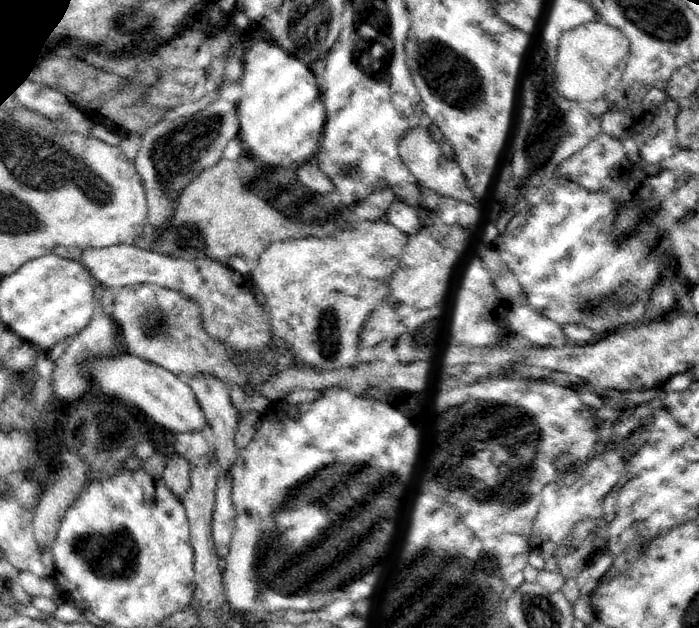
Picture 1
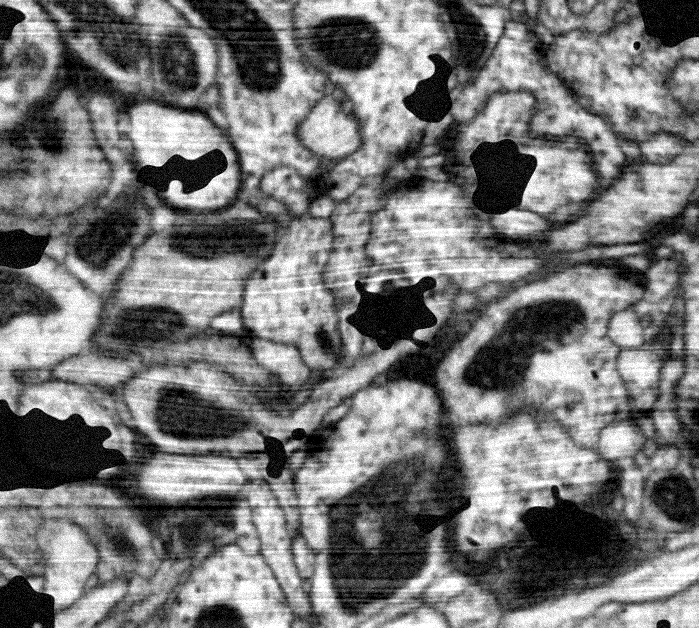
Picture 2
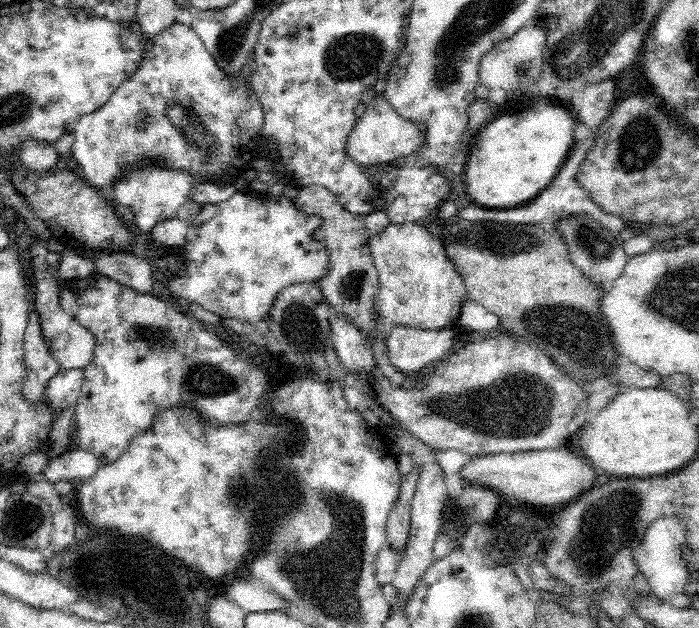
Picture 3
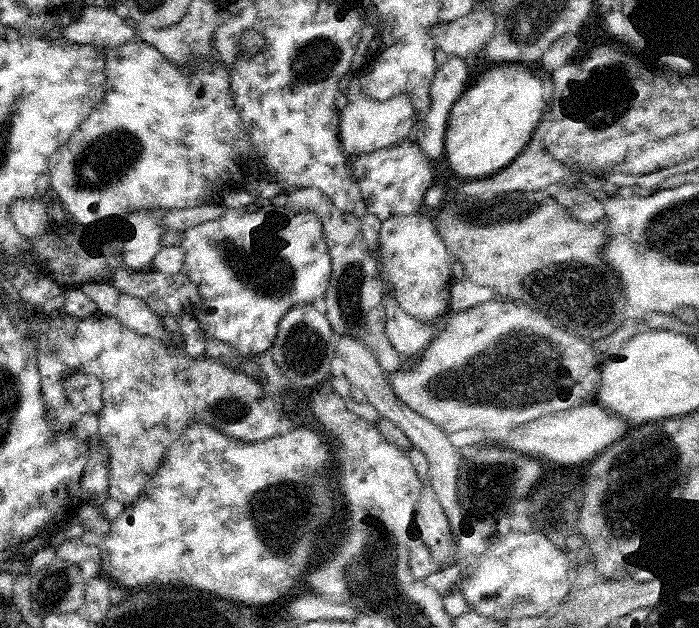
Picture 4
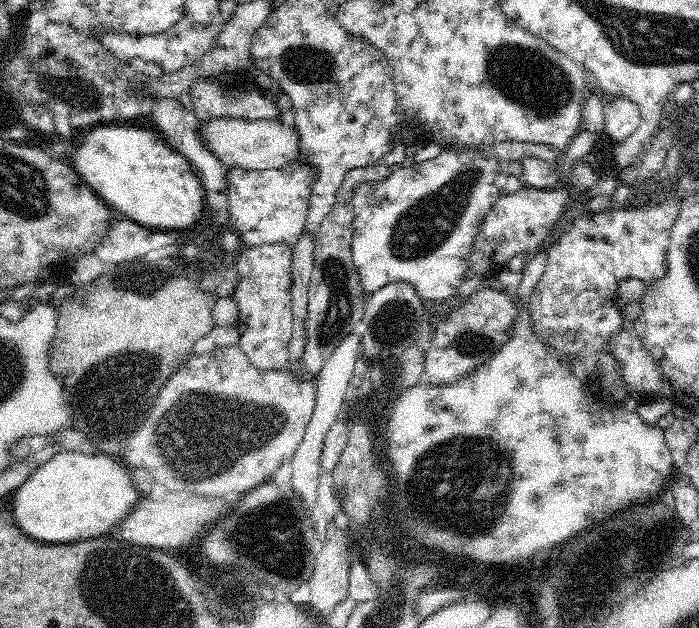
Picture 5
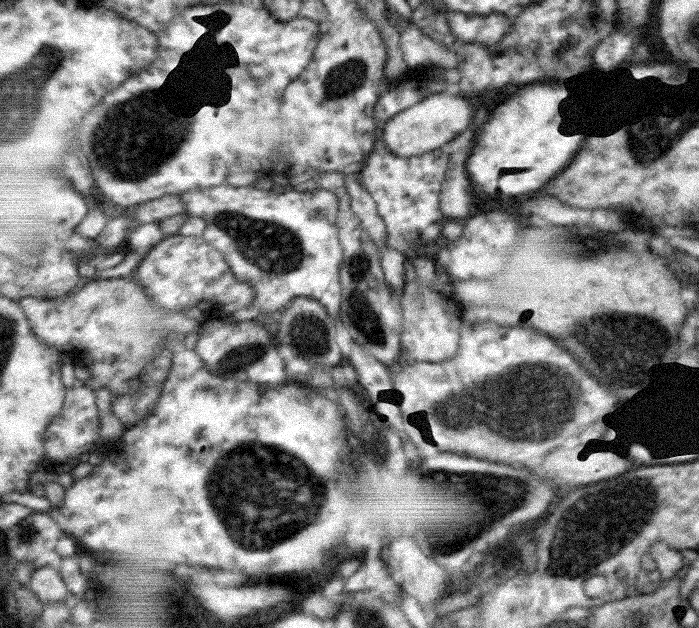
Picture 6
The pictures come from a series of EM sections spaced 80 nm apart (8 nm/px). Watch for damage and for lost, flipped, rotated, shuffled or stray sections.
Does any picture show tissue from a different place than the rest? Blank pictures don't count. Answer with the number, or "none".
none

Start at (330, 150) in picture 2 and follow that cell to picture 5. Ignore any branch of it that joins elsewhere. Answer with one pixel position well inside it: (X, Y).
(260, 145)

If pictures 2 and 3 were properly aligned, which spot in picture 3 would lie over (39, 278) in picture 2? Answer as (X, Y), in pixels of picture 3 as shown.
(648, 281)

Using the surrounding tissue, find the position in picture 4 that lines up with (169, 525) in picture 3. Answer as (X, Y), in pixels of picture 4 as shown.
(204, 555)

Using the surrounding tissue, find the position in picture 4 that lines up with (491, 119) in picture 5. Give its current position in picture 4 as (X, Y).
(164, 187)

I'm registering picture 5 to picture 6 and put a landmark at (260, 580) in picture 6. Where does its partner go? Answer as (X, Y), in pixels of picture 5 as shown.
(474, 570)

